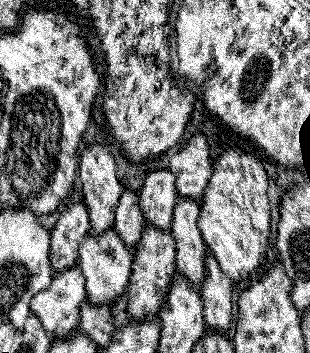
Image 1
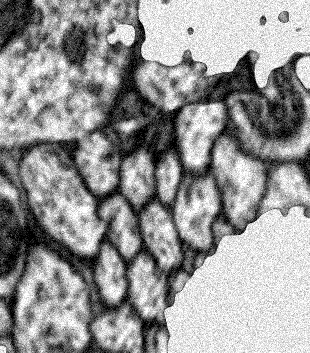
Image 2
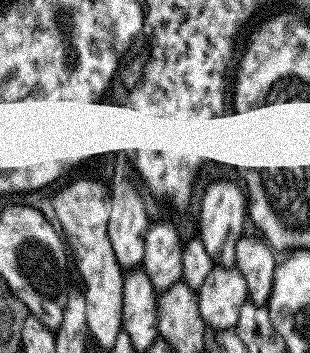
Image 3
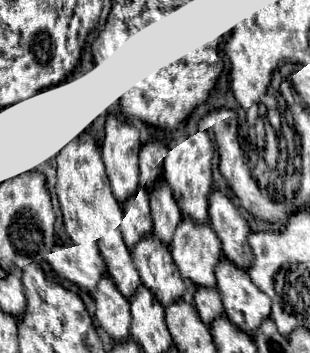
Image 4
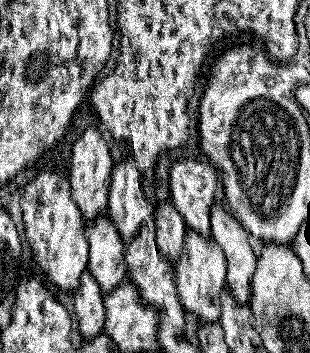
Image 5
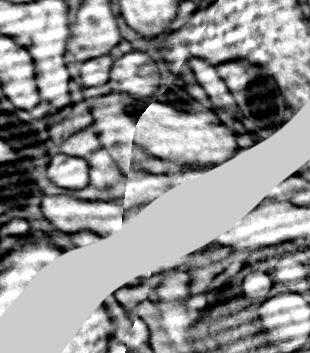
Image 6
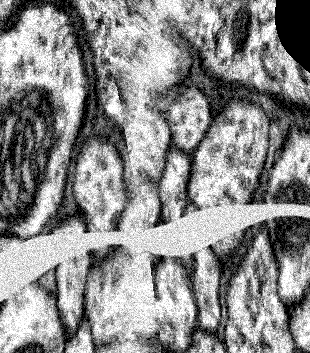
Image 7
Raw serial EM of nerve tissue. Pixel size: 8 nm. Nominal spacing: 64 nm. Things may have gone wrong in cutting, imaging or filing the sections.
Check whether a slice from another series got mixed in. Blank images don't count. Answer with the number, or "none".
6

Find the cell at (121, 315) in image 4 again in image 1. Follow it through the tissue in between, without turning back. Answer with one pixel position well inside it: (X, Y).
(216, 297)

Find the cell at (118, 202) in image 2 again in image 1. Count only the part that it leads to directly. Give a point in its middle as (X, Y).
(189, 241)

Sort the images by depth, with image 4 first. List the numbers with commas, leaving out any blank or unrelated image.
4, 1, 7, 3, 5, 2

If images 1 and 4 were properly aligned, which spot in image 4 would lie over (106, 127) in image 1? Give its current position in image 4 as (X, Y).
(213, 90)

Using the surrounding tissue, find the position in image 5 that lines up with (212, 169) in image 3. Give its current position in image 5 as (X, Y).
(176, 156)

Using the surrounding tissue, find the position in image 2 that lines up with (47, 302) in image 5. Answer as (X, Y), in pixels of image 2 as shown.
(59, 271)

